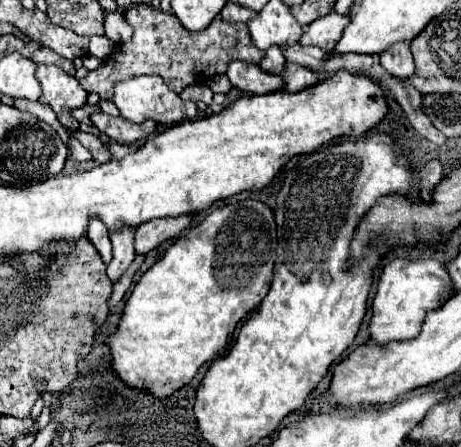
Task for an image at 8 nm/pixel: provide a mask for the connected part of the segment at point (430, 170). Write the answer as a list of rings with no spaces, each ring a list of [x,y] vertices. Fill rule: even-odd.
[[[432,159],[432,161],[428,161],[424,167],[422,167],[422,171],[420,171],[420,179],[422,179],[422,199],[424,201],[428,201],[430,199],[430,195],[432,195],[432,189],[440,183],[440,179],[444,177],[444,171],[440,171],[442,169],[442,165],[440,165],[440,161],[438,159]]]

